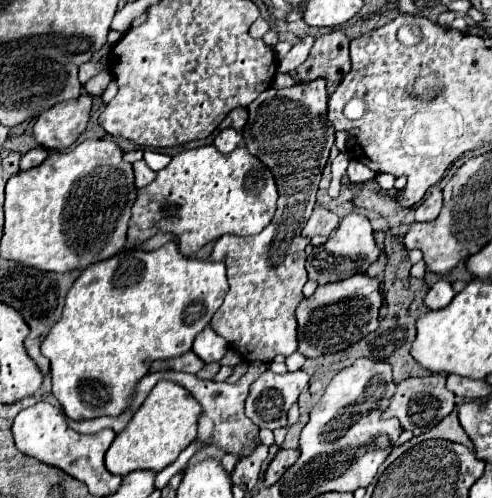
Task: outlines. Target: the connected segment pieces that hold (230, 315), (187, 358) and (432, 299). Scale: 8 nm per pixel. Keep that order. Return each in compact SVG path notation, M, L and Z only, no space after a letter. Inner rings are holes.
M316 78L312 82L294 84L290 88L268 88L264 90L250 106L248 106L248 122L242 130L242 136L246 140L246 148L252 156L256 156L264 166L270 168L274 174L276 186L278 186L278 210L272 218L272 222L256 236L236 236L236 234L224 234L214 244L214 250L210 254L212 262L224 262L230 290L222 302L222 306L212 316L212 330L220 334L232 350L236 350L246 362L272 362L274 356L290 356L296 352L296 318L294 310L304 300L302 288L308 282L306 274L306 254L304 248L308 246L308 240L300 236L308 216L312 214L318 182L322 176L322 170L328 162L330 148L334 144L334 126L328 122L328 92L326 92L326 80Z
M186 352L184 356L178 356L178 358L172 358L172 360L164 360L162 368L164 370L176 370L176 372L196 374L202 366L204 366L204 362L200 362L194 352Z
M440 280L436 282L424 296L424 304L430 308L430 310L440 310L444 306L450 304L450 300L454 298L454 290L450 286L448 280Z

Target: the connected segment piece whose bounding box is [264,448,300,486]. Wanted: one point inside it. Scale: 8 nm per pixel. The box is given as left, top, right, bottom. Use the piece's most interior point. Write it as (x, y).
(284, 459)

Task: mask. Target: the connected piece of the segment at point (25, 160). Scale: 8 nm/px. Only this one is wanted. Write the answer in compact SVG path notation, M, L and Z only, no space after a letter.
M34 148L30 152L26 152L20 160L20 172L26 172L30 168L36 168L38 164L42 164L42 160L48 156L48 150L44 148Z

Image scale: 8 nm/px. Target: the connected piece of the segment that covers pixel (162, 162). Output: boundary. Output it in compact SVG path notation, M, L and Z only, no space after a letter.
M146 150L146 152L144 152L144 160L146 160L146 164L148 164L148 168L150 168L150 170L162 170L164 166L168 166L170 156L160 154L160 152Z

